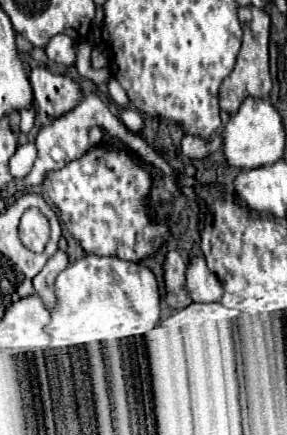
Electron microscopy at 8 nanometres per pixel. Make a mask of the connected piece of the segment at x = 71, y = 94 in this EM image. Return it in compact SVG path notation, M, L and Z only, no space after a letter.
M36 67L30 71L30 83L38 109L46 111L50 119L66 115L66 111L70 111L70 107L76 107L78 99L82 99L84 95L78 83L72 81L68 75L50 73L44 67Z

